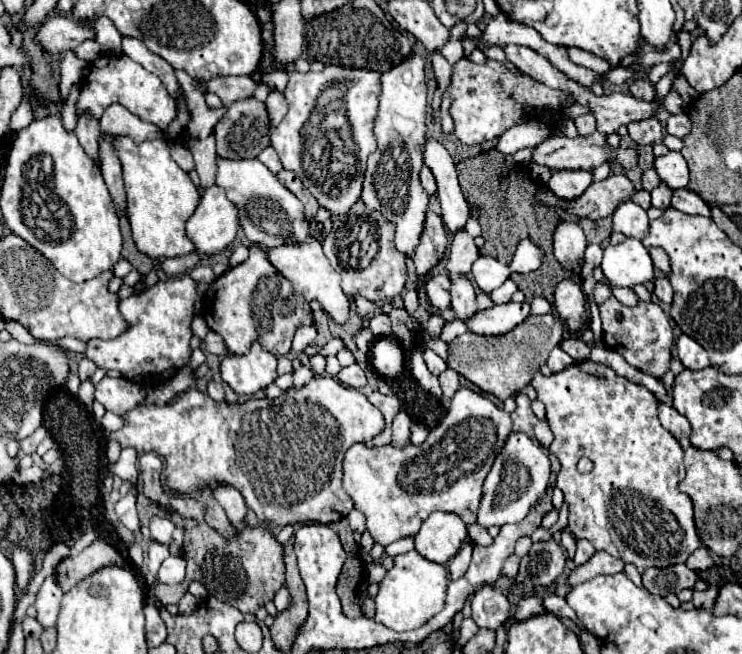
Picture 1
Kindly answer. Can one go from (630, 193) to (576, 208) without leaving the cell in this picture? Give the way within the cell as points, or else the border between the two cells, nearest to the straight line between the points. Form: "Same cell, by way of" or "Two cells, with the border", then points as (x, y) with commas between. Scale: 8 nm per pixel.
Same cell, by way of (592, 196)

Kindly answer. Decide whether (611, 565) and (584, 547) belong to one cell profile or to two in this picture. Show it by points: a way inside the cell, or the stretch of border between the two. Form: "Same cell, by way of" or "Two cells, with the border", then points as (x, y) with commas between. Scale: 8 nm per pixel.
Two cells, with the border (574, 567), (586, 564), (597, 551)

